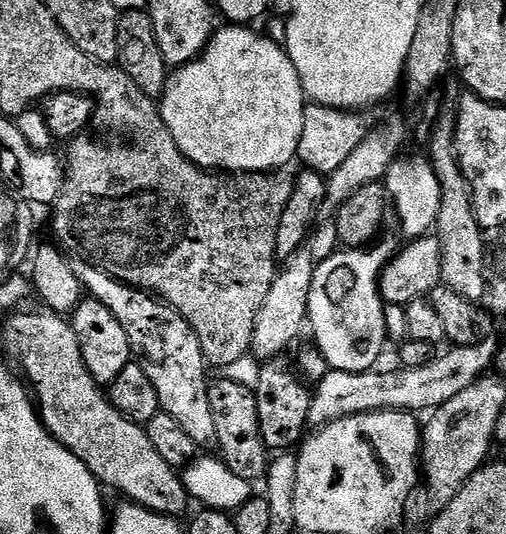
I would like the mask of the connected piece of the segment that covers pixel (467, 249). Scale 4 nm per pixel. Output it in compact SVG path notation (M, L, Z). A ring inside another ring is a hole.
M452 108L440 110L429 141L427 156L433 164L441 188L441 206L435 226L435 235L441 240L441 284L459 291L468 301L484 302L485 297L485 237L475 219L473 196L467 179L459 167L453 136L457 130L457 115Z

